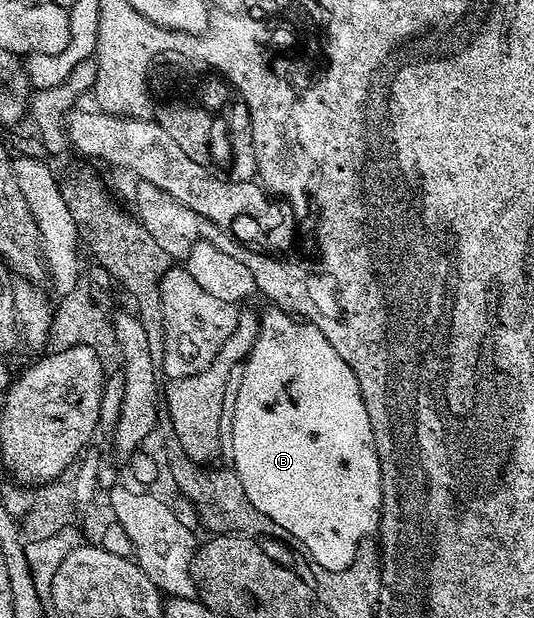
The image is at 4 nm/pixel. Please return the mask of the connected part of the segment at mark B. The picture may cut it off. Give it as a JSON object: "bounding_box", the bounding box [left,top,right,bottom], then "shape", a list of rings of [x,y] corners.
{"bounding_box":[230,312,379,576],"shape":[[[274,312],[275,314],[263,314],[259,320],[259,335],[257,344],[252,348],[247,361],[242,363],[241,373],[238,375],[239,387],[237,388],[237,404],[234,408],[233,418],[233,452],[230,454],[230,461],[235,461],[240,473],[252,472],[253,475],[246,475],[243,478],[245,496],[253,504],[253,508],[263,506],[267,510],[265,516],[273,520],[273,524],[280,524],[289,532],[289,536],[296,543],[307,549],[307,554],[316,562],[319,570],[329,570],[332,575],[338,576],[348,566],[354,566],[357,562],[355,553],[359,550],[359,545],[367,537],[374,535],[379,528],[379,516],[373,516],[369,512],[363,512],[361,508],[361,494],[357,494],[357,482],[347,482],[347,472],[345,472],[345,424],[333,424],[333,406],[360,406],[363,402],[361,388],[357,384],[357,376],[353,376],[353,368],[341,356],[337,356],[337,348],[329,344],[329,340],[312,322],[300,320],[286,312]]]}

